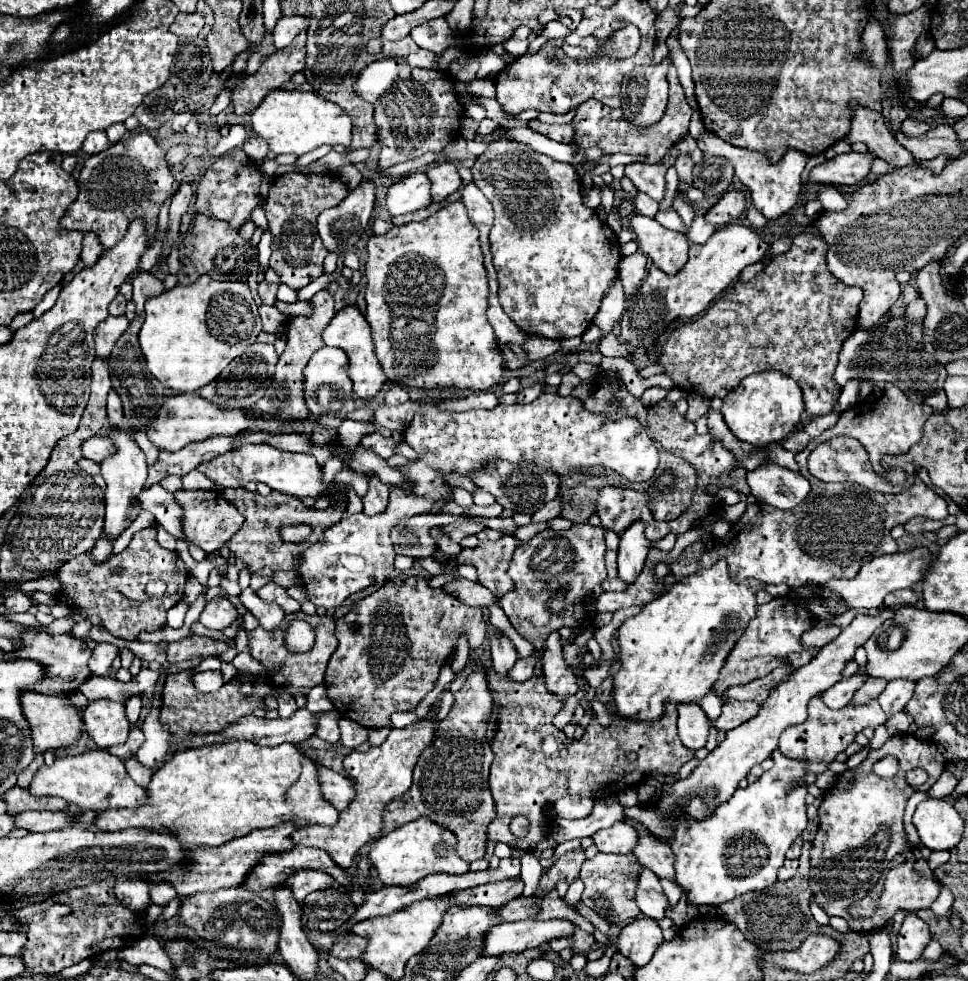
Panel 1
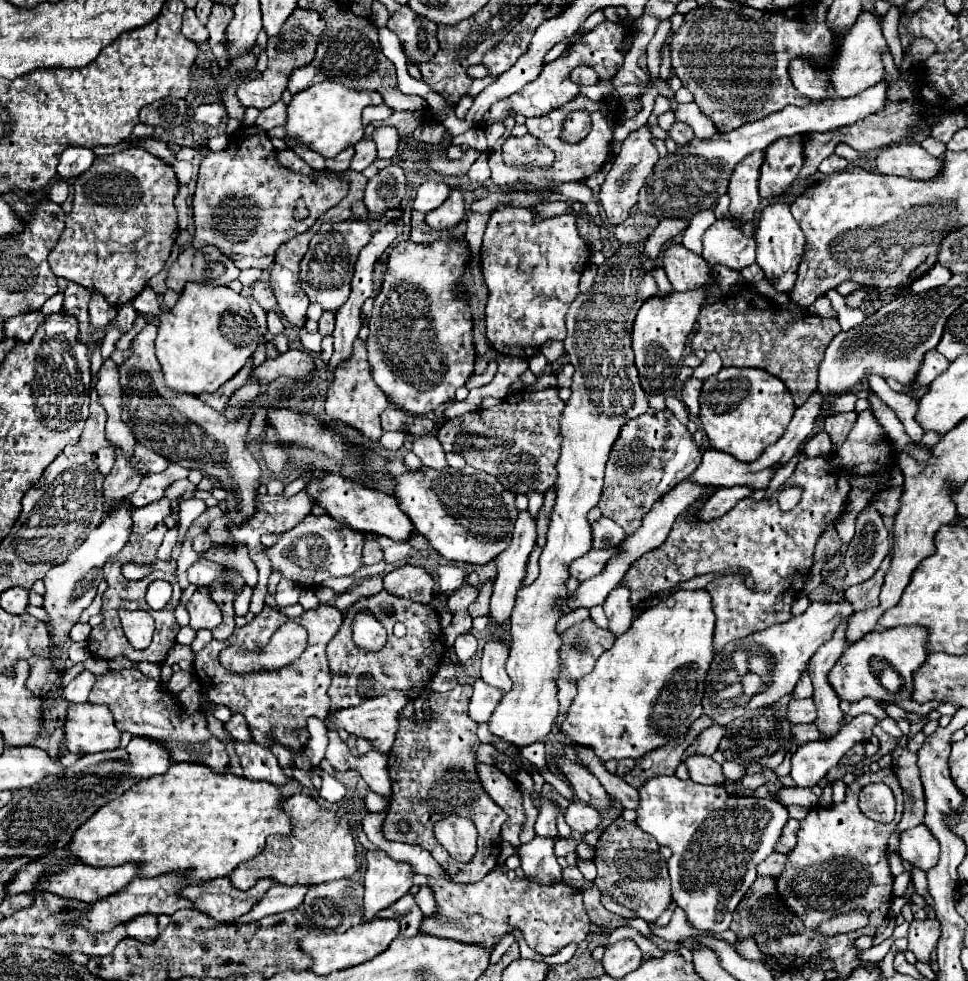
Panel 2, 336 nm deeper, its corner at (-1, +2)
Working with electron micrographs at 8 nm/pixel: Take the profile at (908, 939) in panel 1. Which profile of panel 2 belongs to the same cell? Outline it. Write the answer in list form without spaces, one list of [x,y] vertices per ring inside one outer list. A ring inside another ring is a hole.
[[[912,920],[908,928],[908,950],[916,954],[918,962],[930,962],[930,950],[936,946],[938,920]]]

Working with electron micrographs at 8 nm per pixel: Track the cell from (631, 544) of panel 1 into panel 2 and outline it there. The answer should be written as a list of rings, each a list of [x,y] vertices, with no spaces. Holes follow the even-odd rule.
[[[616,586],[604,602],[604,612],[608,618],[608,630],[614,636],[624,634],[634,620],[632,604],[630,604],[630,590],[626,586]]]

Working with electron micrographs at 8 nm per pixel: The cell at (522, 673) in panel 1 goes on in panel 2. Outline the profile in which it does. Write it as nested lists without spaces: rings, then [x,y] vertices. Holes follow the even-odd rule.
[[[476,680],[474,682],[474,694],[470,698],[468,716],[478,724],[488,722],[488,718],[492,716],[494,708],[500,702],[500,698],[502,698],[502,692],[498,688],[492,688],[492,686],[484,684],[482,680]]]

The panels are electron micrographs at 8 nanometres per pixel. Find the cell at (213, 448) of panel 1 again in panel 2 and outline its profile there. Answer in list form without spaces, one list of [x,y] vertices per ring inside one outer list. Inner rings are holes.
[[[170,464],[164,472],[146,476],[140,482],[140,488],[136,492],[132,492],[130,496],[126,496],[126,500],[130,500],[130,504],[134,504],[134,508],[142,508],[150,502],[158,502],[164,496],[166,488],[172,486],[180,478],[188,478],[188,470],[178,464]]]

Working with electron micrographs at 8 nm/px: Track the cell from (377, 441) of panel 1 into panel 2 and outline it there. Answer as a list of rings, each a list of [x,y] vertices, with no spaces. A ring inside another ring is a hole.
[[[558,388],[518,390],[508,394],[500,404],[488,410],[468,412],[464,416],[446,420],[438,428],[438,440],[446,452],[460,454],[470,466],[484,470],[500,480],[500,484],[514,494],[528,494],[530,490],[546,492],[554,486],[558,476],[556,462],[560,458],[560,416],[564,402],[558,398]]]

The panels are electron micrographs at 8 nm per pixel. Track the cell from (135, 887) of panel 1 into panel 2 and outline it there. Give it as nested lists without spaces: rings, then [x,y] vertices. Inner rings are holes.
[[[142,914],[126,924],[126,932],[130,938],[142,942],[142,944],[152,944],[158,938],[158,928],[156,928],[156,916],[152,914]]]

